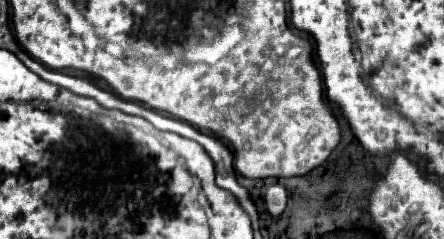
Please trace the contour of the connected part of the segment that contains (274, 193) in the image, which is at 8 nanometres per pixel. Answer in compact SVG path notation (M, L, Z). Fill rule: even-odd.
M273 184L267 188L267 194L265 194L265 206L267 206L267 212L271 216L279 216L283 214L285 206L287 206L287 192L281 184Z

